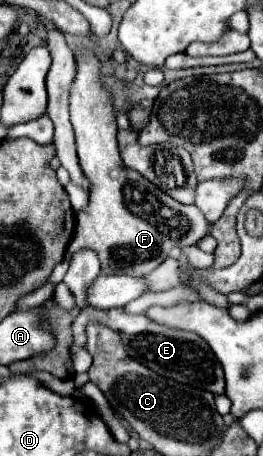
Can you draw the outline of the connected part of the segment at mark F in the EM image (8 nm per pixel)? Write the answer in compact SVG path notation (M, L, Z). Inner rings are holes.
M82 49L76 55L76 63L78 71L70 87L70 121L76 131L78 159L92 187L88 207L76 214L68 255L72 257L76 249L94 249L100 257L102 273L144 277L168 257L172 247L196 245L208 235L210 223L204 221L194 205L178 203L138 171L122 165L116 143L116 111L110 93L100 83L102 63L90 49Z

